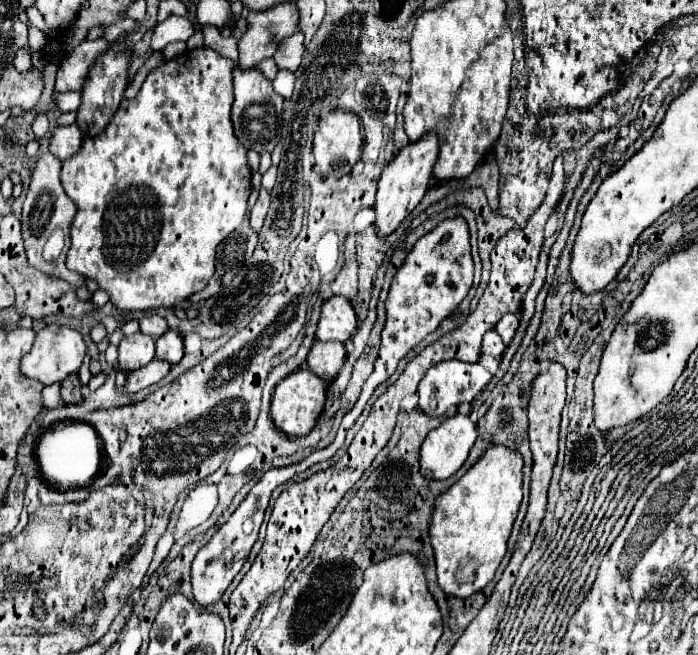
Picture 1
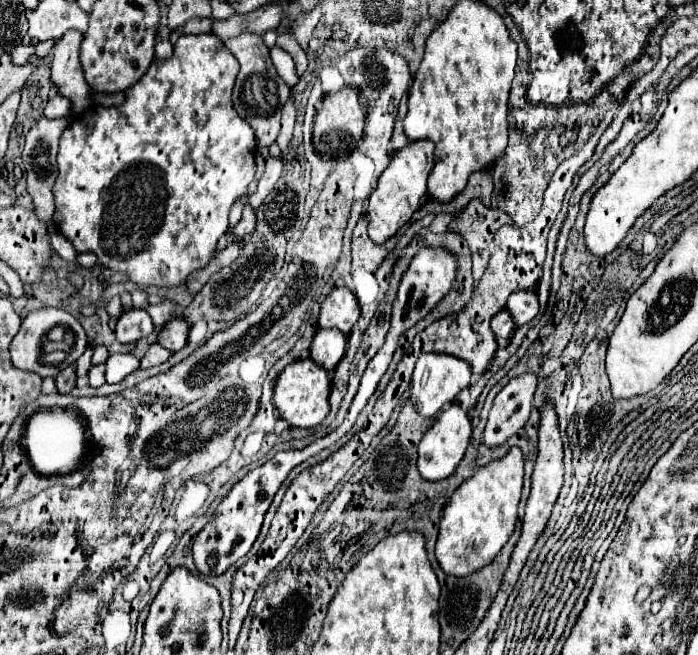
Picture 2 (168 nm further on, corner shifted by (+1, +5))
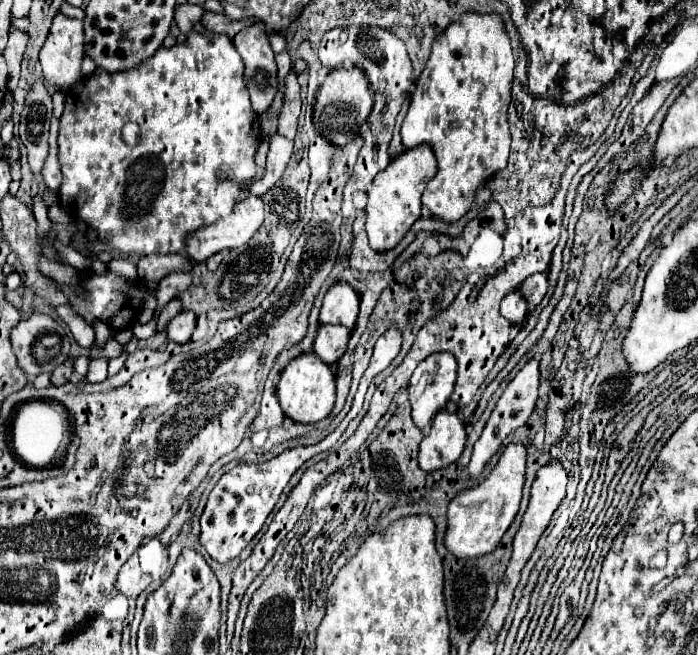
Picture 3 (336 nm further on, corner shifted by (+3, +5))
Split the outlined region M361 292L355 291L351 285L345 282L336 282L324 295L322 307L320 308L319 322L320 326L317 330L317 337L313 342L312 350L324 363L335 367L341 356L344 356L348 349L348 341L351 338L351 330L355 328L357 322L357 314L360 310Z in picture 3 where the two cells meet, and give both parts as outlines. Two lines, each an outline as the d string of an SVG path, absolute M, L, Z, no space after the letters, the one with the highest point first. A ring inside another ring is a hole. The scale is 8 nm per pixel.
M336 282L324 295L320 308L320 324L341 325L353 330L360 310L361 292L345 282Z
M320 324L312 350L324 363L335 367L348 349L351 330L341 325Z

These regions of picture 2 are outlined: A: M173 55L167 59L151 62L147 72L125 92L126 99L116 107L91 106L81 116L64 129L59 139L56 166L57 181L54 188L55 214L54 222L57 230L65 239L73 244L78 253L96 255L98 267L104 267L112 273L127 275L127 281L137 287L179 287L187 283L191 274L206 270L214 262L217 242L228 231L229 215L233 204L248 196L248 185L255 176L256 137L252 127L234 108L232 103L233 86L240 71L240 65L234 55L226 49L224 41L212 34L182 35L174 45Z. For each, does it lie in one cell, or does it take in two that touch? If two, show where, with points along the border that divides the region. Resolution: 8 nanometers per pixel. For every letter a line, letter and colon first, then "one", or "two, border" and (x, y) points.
A: one

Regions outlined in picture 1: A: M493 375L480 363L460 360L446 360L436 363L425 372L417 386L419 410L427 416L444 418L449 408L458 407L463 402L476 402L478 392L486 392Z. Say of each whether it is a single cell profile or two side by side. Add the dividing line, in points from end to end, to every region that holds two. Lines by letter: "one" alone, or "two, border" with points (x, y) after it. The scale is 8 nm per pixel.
A: one

